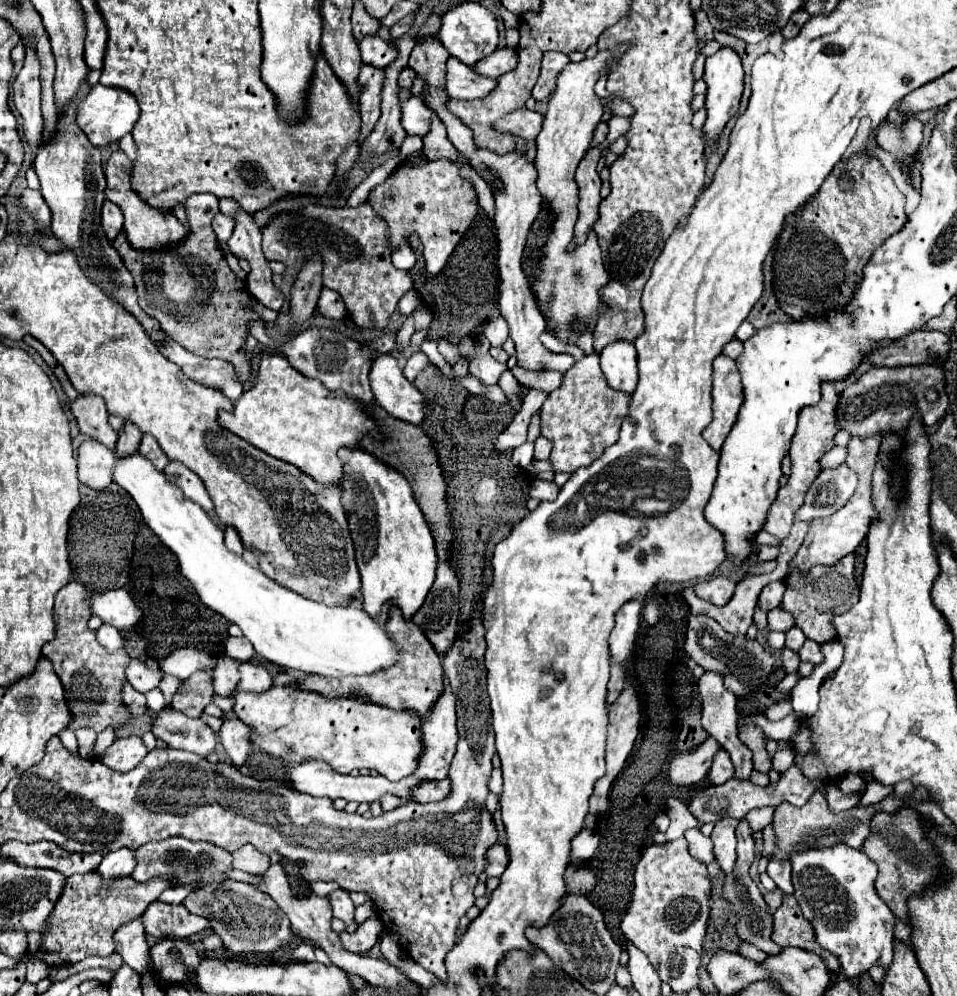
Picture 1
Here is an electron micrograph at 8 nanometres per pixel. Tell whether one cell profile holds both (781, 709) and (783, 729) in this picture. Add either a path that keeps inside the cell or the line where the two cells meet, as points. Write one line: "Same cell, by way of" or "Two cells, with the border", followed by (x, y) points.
Two cells, with the border (765, 713), (765, 715), (768, 717), (768, 720), (771, 721), (783, 720), (784, 718), (787, 718), (788, 716), (795, 714)

